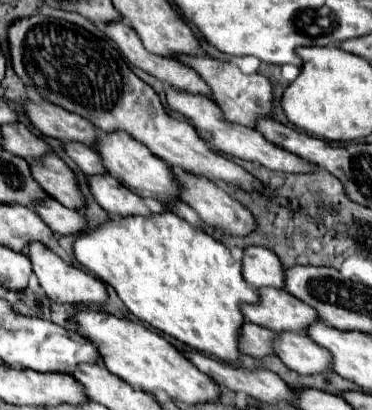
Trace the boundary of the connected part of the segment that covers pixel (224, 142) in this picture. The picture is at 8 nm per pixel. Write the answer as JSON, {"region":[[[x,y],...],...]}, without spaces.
{"region":[[[168,87],[166,89],[166,101],[168,101],[168,107],[172,111],[184,115],[194,125],[194,129],[198,131],[198,135],[206,143],[212,143],[214,149],[218,149],[222,153],[234,155],[234,157],[244,159],[244,161],[258,161],[260,165],[274,169],[274,171],[286,171],[286,173],[308,173],[310,171],[310,165],[304,159],[300,159],[300,157],[276,147],[274,143],[266,141],[256,129],[248,129],[248,127],[226,121],[224,115],[220,113],[218,105],[210,97],[200,97],[196,93],[182,93],[180,89]]]}

